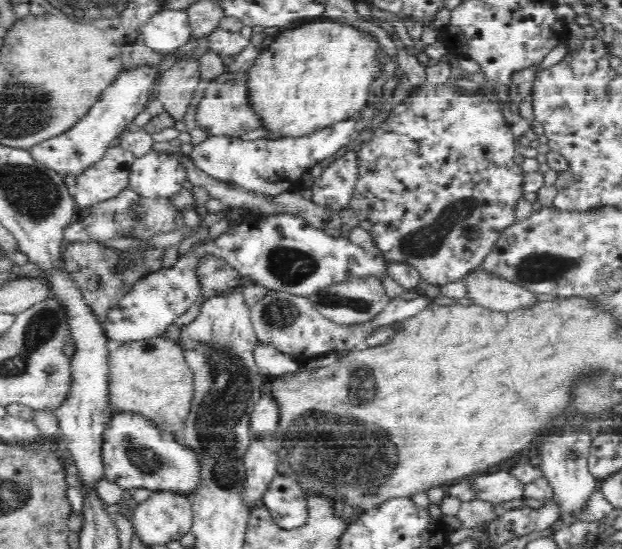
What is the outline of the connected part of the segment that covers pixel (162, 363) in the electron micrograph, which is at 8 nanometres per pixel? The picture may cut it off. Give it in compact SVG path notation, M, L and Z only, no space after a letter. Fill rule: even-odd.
M156 337L122 344L111 352L108 362L110 406L115 414L140 416L161 432L174 436L186 431L196 387L193 372L176 342Z

